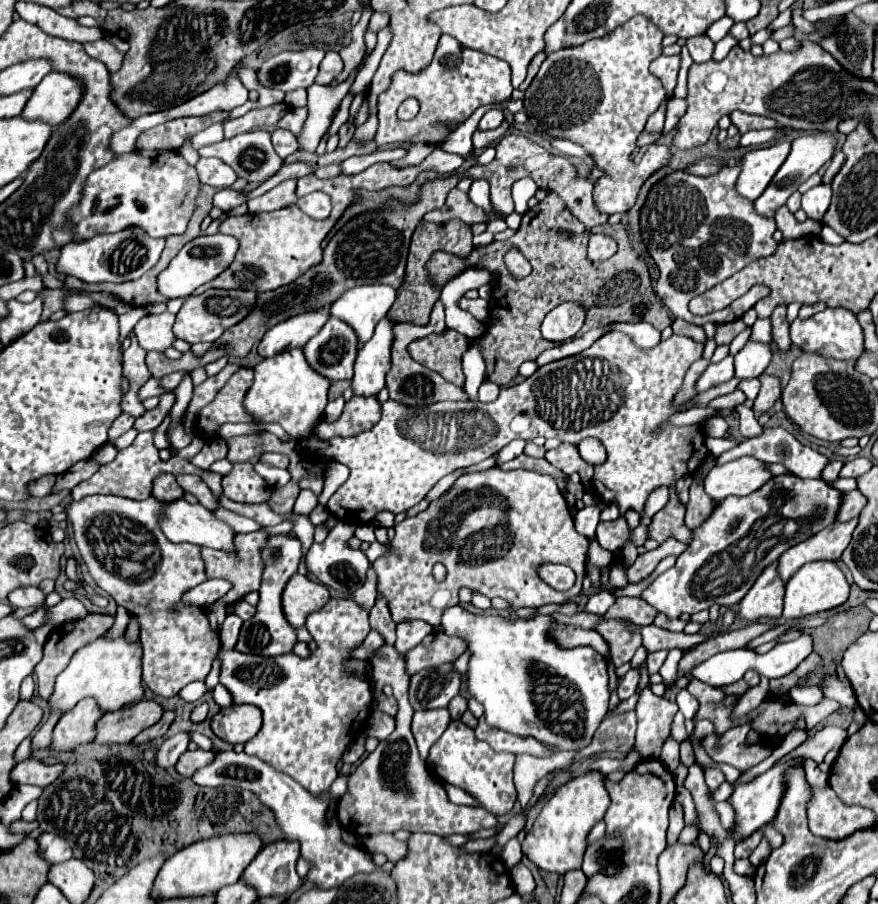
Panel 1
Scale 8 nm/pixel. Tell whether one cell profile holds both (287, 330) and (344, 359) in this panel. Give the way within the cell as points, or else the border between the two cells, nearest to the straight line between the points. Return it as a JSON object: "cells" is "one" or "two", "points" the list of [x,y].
{"cells":"two","points":[[303,348],[316,333],[320,332],[320,329],[326,324],[329,316],[331,316]]}

